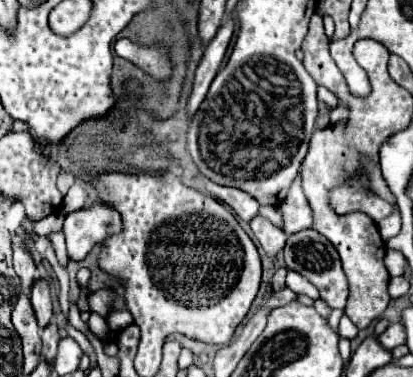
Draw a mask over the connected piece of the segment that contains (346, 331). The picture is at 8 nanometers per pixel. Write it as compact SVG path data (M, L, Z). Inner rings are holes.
M347 315L341 317L341 323L339 323L339 335L341 337L347 337L347 339L353 339L357 335L357 327L351 323L351 319Z

